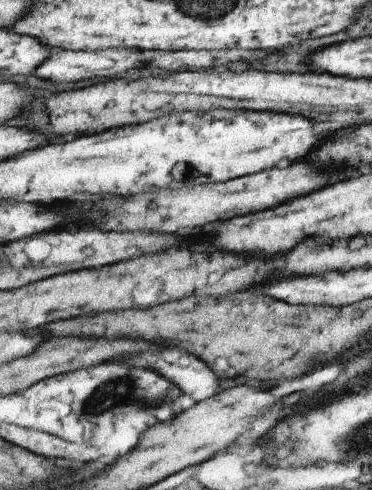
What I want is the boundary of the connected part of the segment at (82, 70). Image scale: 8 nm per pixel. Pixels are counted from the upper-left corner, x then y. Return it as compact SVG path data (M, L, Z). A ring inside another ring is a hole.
M53 48L52 55L40 66L37 66L33 72L31 71L31 74L44 80L50 80L50 82L78 82L78 80L90 80L90 78L114 79L122 72L142 66L142 60L144 60L144 56L140 58L140 54L136 50L126 50L126 48L124 50L98 50L98 52Z

